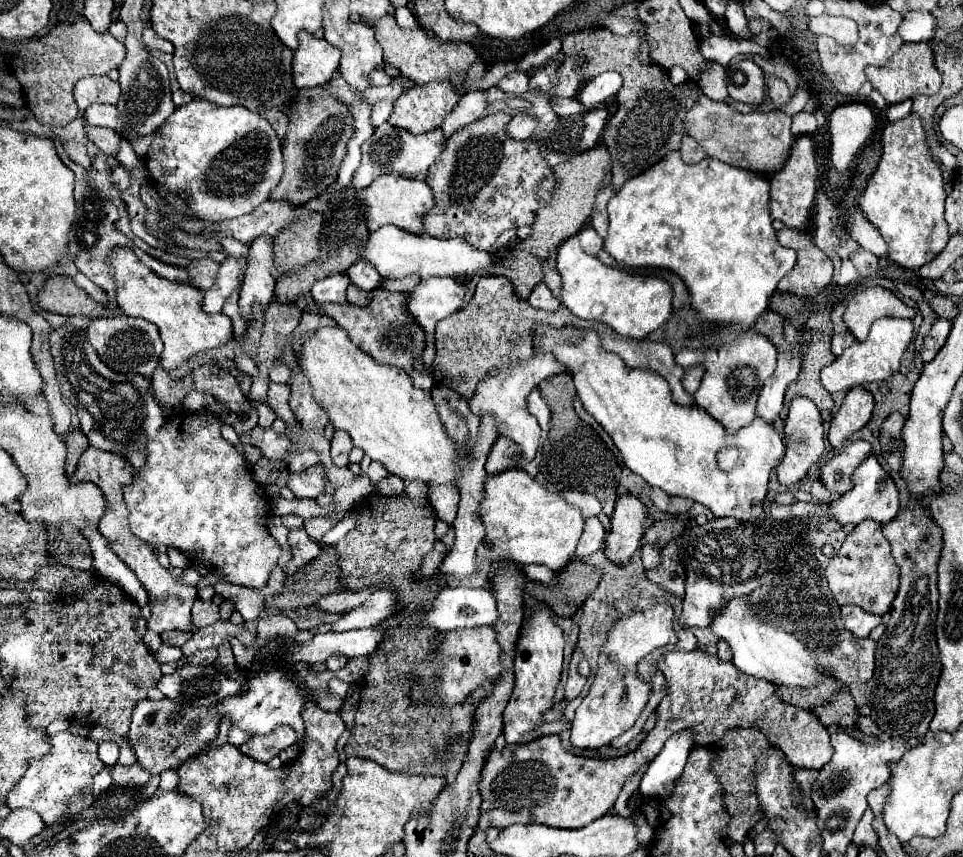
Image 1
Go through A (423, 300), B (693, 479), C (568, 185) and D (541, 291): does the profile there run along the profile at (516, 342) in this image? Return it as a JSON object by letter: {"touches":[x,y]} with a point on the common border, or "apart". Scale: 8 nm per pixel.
{"A":{"touches":[445,318]},"B":{"touches":[544,324]},"C":{"touches":[511,284]},"D":{"touches":[539,308]}}

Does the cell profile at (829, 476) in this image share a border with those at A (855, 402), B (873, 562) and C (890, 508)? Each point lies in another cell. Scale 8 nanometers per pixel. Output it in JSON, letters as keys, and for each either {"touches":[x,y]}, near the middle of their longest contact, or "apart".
{"A":{"touches":[843,446]},"B":"apart","C":{"touches":[853,472]}}

